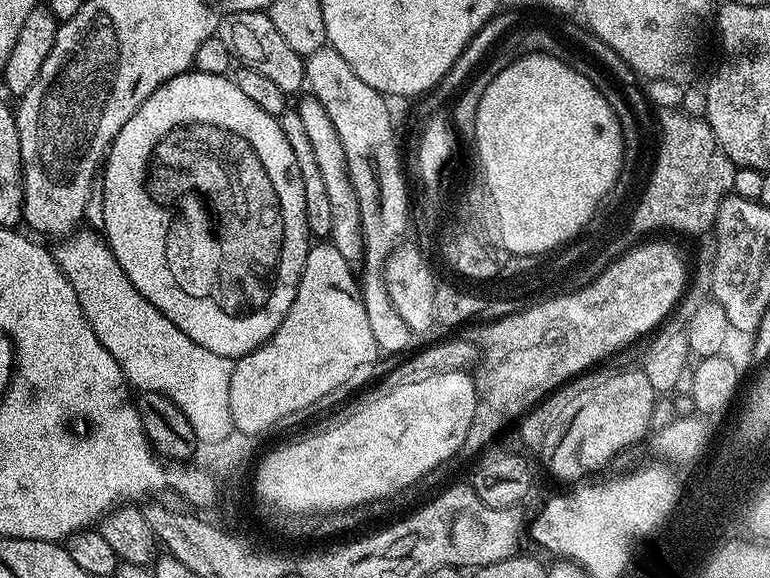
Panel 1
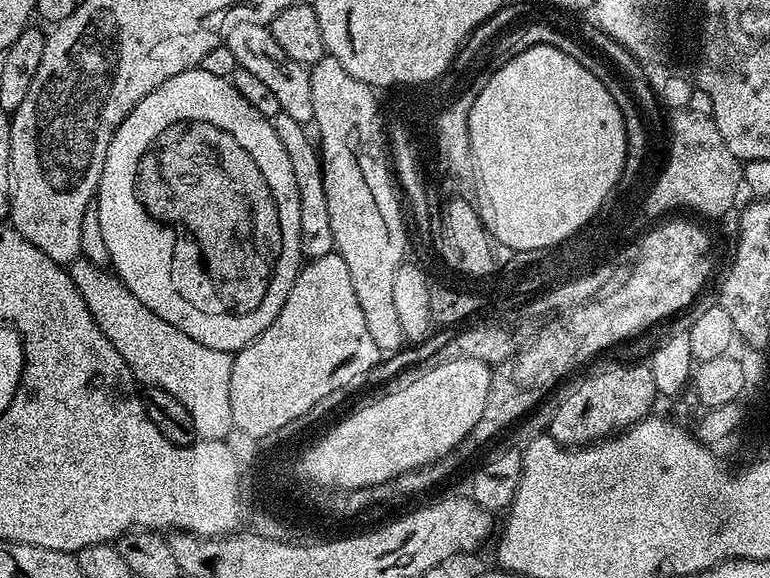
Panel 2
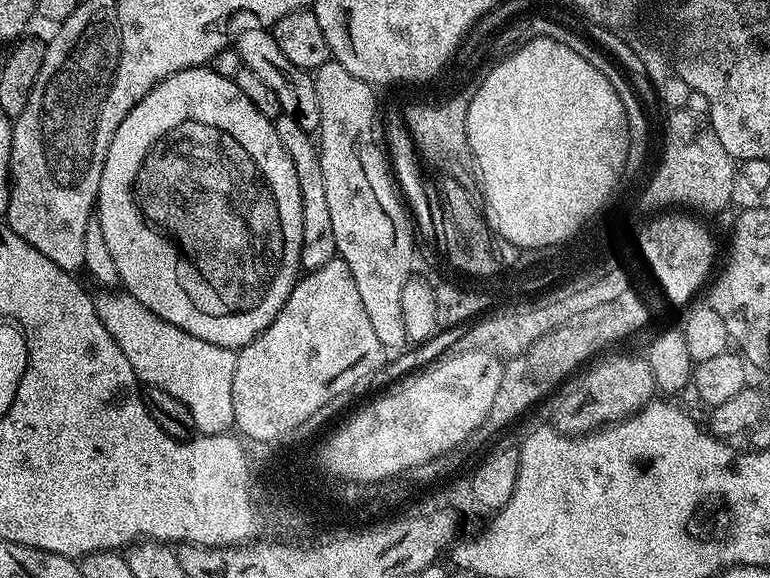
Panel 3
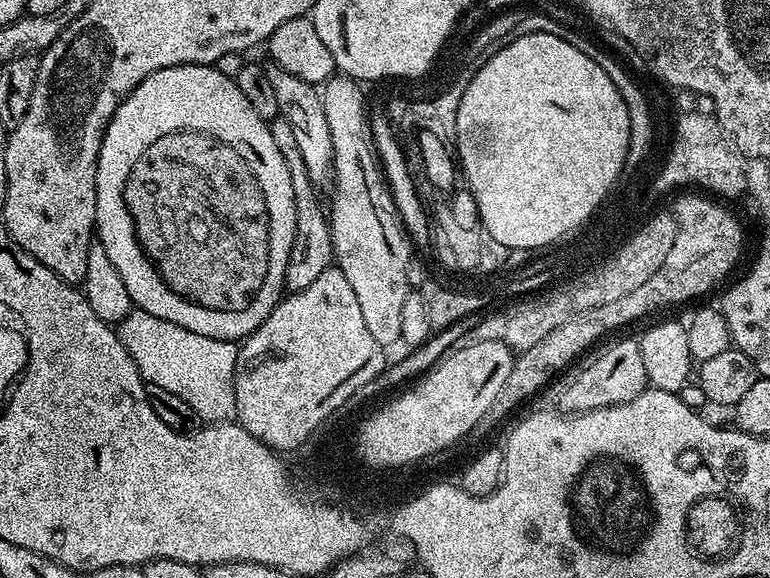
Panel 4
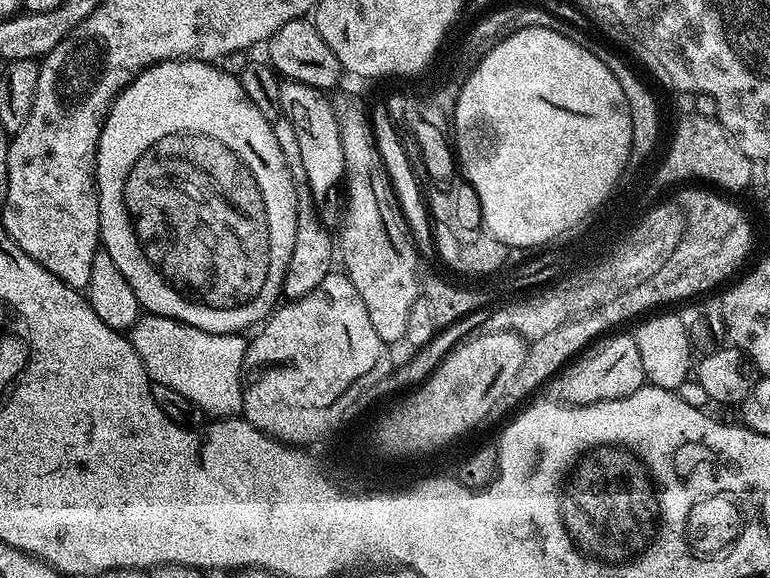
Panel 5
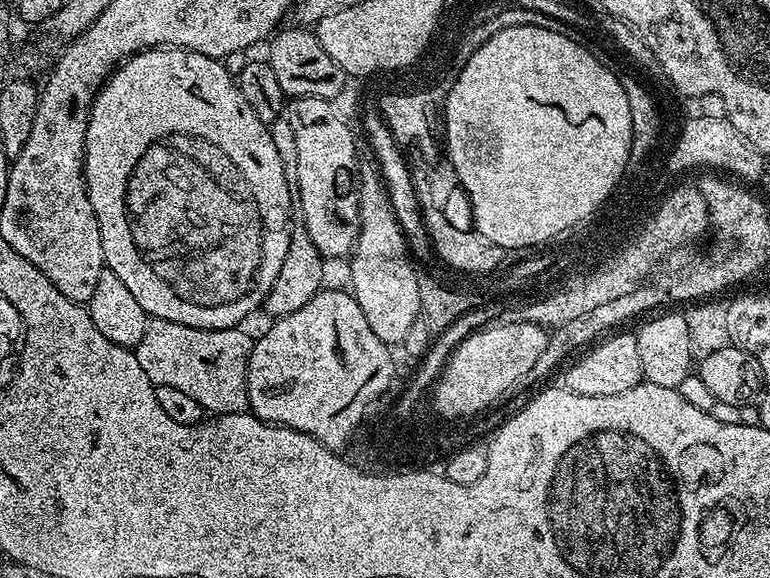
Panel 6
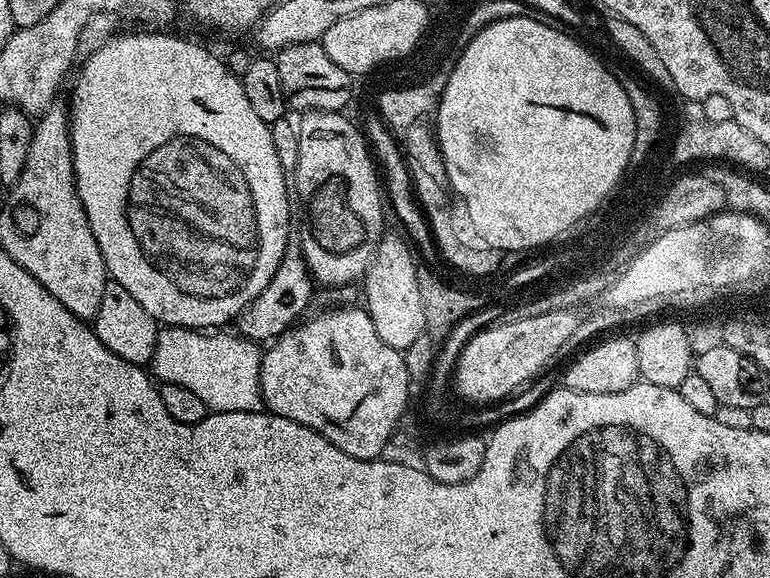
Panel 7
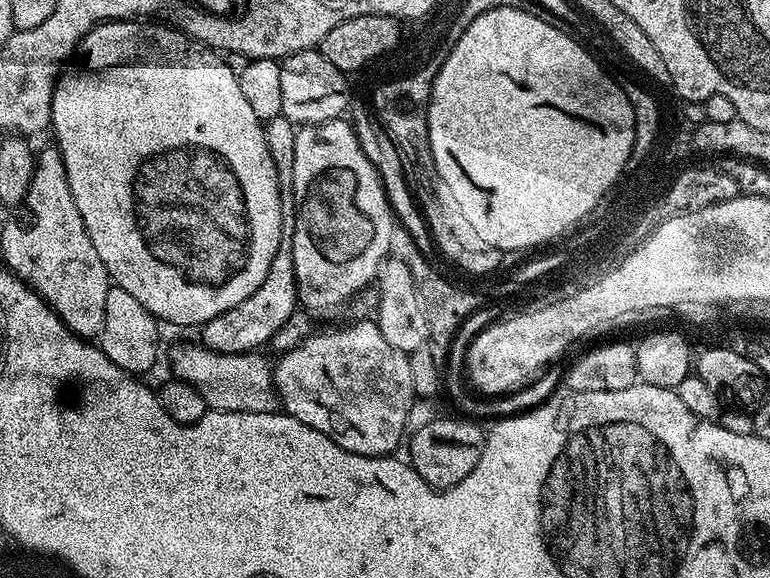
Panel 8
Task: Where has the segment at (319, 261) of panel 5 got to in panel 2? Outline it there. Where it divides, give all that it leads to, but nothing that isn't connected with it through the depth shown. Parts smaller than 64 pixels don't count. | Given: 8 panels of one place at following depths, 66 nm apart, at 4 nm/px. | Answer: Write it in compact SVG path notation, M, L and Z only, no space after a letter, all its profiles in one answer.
M281 115L273 121L275 133L278 134L282 146L290 157L294 169L295 185L298 186L300 250L308 260L317 260L335 249L334 230L330 230L329 203L326 202L326 190L322 177L322 164L315 145L310 144L305 132L305 127L291 120L286 115Z

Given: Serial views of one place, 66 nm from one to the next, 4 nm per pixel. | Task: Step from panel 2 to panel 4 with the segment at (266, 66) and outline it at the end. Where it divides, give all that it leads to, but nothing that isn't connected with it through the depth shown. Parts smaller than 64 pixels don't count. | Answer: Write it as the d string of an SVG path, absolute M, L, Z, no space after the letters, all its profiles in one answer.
M269 63L266 67L266 78L274 86L274 94L278 98L280 116L294 130L294 139L298 142L298 150L302 150L302 160L306 162L306 172L310 174L313 184L323 186L329 183L332 171L332 139L330 138L330 125L326 120L323 109L321 93L317 85L302 82L302 78L294 78L278 65Z

